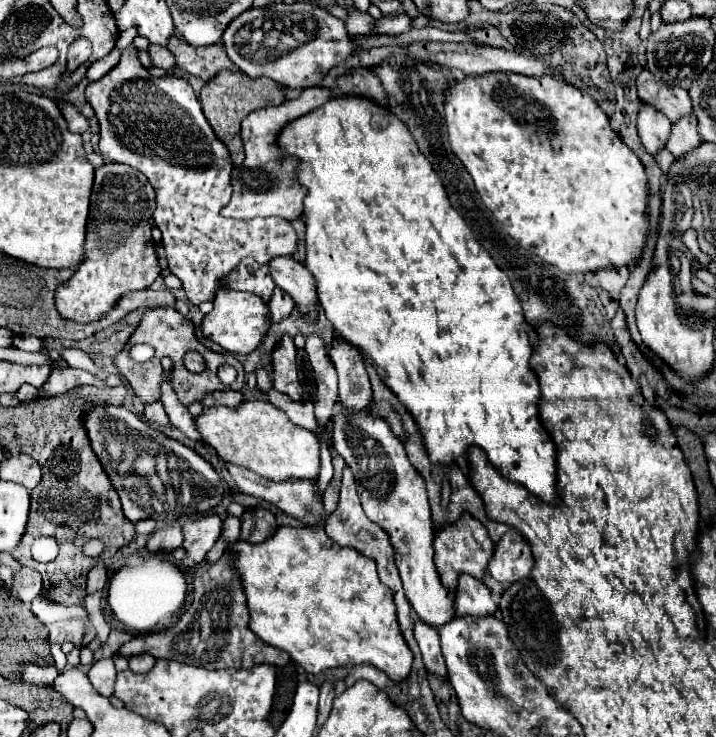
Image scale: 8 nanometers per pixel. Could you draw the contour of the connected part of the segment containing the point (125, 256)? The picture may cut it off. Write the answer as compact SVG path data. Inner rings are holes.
M106 162L96 168L86 226L86 260L78 266L76 274L56 290L56 308L66 320L96 320L108 312L124 292L144 290L160 276L150 236L150 216L154 208L154 188L140 170L116 162Z

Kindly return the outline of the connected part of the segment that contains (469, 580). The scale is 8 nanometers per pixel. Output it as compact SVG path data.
M460 576L456 592L456 616L486 616L496 612L496 604L488 586L472 576Z

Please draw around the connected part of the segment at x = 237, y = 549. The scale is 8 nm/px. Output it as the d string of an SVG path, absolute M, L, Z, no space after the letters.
M278 526L274 536L252 544L234 540L226 544L232 552L232 568L240 576L246 604L250 610L250 628L266 644L288 652L306 672L318 674L324 668L336 668L348 662L372 664L400 682L412 666L412 652L406 646L392 602L392 590L382 586L376 574L376 562L360 556L354 548L344 548L326 536L324 528L292 528Z

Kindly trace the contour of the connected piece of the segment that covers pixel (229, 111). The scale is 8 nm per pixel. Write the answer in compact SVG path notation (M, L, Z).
M220 70L212 80L208 80L200 92L200 104L202 112L216 132L216 138L226 144L230 158L234 166L240 166L244 160L242 150L242 138L240 138L240 122L242 114L248 116L252 110L264 108L264 106L278 106L284 102L282 86L278 86L274 80L268 78L250 78L244 72L232 72L232 70Z

